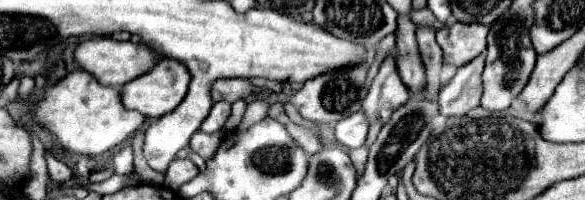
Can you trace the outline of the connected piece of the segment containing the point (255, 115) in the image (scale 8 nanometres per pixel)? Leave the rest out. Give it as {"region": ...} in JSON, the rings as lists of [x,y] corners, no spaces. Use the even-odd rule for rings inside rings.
{"region":[[[254,100],[254,102],[250,102],[248,108],[246,108],[246,114],[244,114],[244,118],[242,118],[240,126],[238,126],[238,132],[244,132],[244,130],[248,130],[252,124],[260,122],[262,118],[266,118],[266,116],[268,116],[268,108],[270,108],[270,104],[264,102],[264,100]]]}

